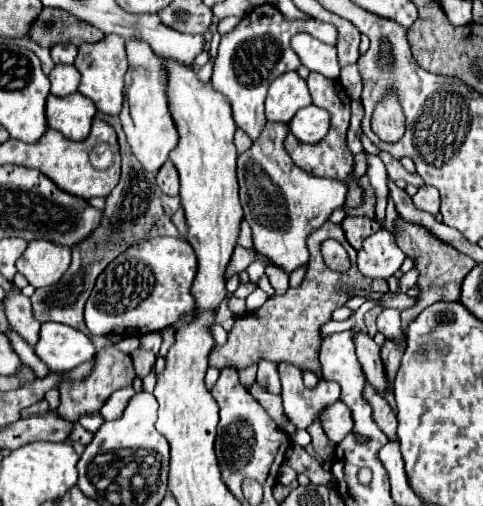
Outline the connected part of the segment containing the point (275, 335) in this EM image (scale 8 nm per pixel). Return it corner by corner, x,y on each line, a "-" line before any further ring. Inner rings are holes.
325,222
325,226
321,226
319,230
315,230
309,236
309,252
311,252
311,260
307,266
307,276
303,280
303,284
297,290
287,290
283,296
273,296
269,298
259,310
249,312
247,316
235,320
233,330
227,336
227,342
223,346
213,346
211,354
209,354
209,366
215,368
225,368
225,366
233,366
233,368
245,368
253,362
263,360
271,360
271,362
291,362
295,366
299,366
301,370
309,370
313,372
317,378
321,376
321,364
319,364
319,346
321,346
321,338
319,338
319,326
325,324
327,320
331,320
331,312
339,306
343,306
349,300
349,294
341,294
339,288
343,290
353,290
353,288
373,288
373,290
389,290
385,280
371,280
365,278
359,268
357,268
357,252
351,248
351,244
345,240
345,234
341,230
339,224
333,222
-
333,238
339,241
345,250
349,252
351,258
351,268
349,272
341,274
341,272
333,272
325,266
323,258
321,258
321,242

